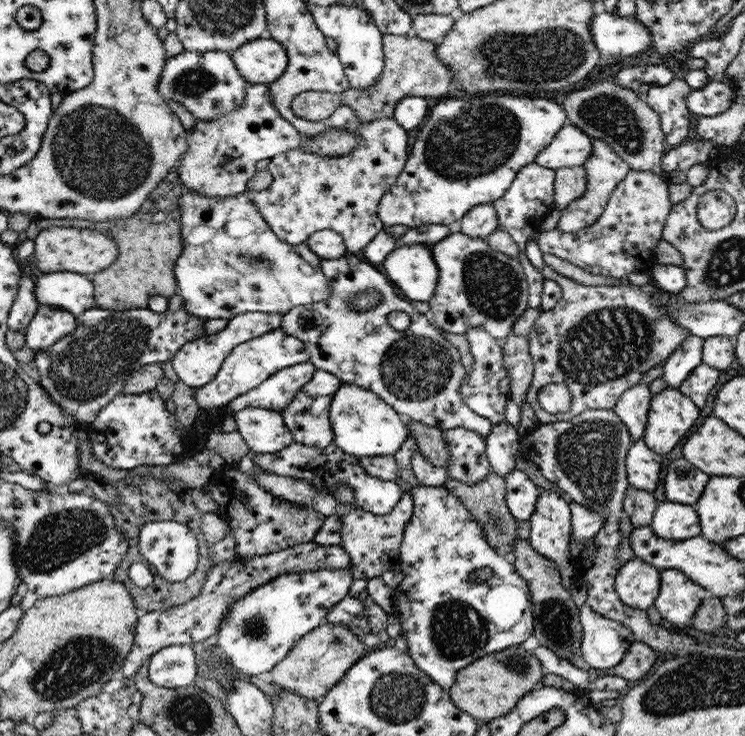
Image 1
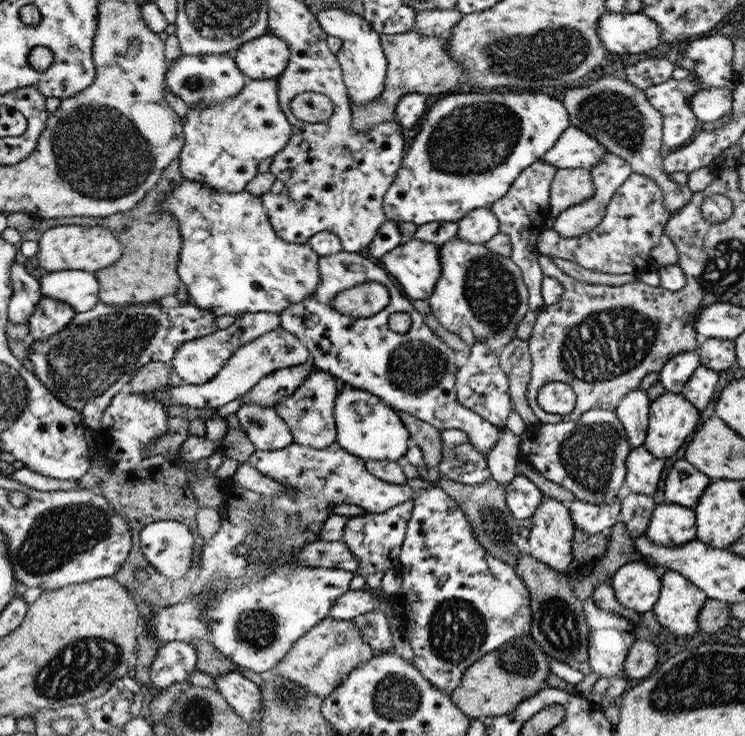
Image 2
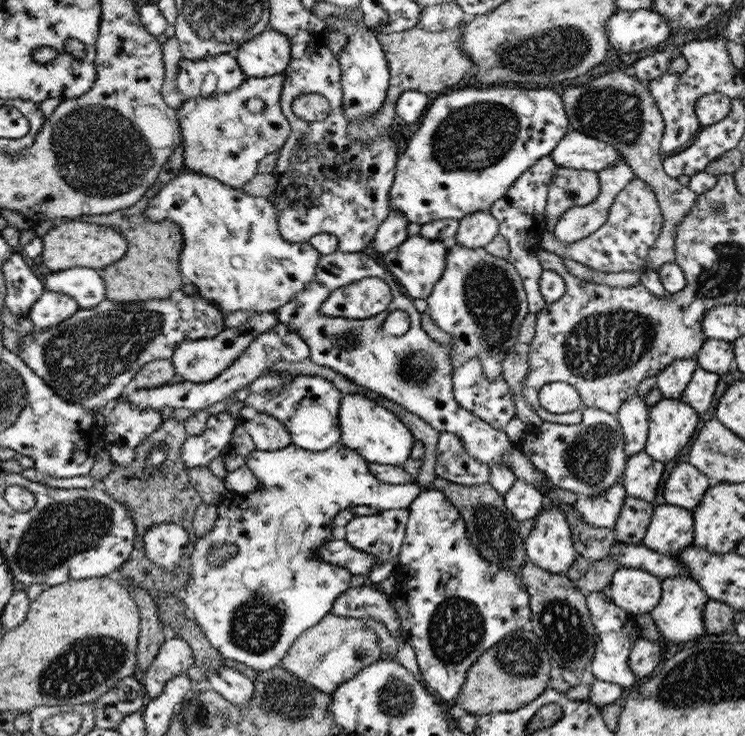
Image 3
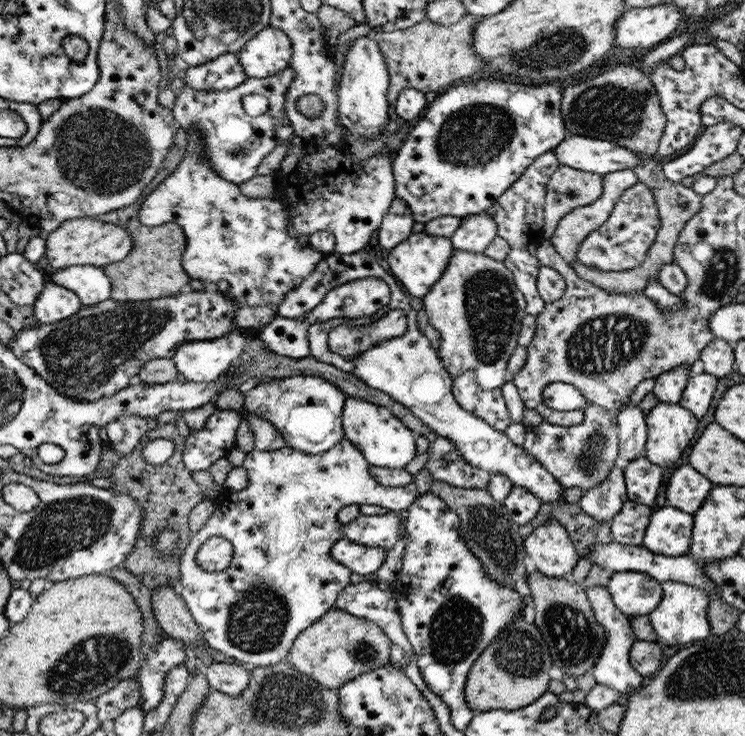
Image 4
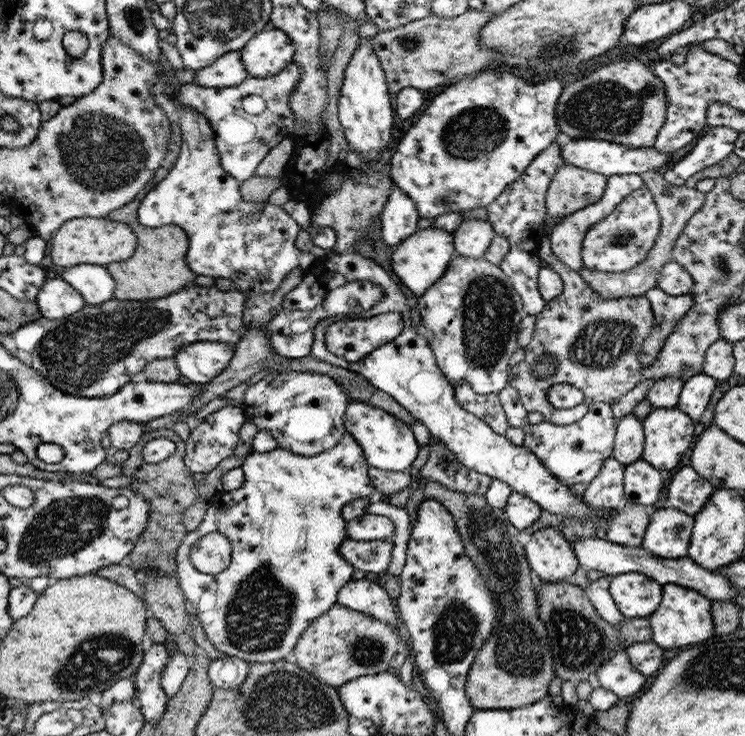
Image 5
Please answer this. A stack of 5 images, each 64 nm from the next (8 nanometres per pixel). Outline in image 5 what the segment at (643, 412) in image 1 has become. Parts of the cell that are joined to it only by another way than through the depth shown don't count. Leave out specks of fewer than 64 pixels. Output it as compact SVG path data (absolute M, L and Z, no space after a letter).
M634 411L617 422L613 457L624 466L640 460L643 455L645 432L643 421L636 417Z

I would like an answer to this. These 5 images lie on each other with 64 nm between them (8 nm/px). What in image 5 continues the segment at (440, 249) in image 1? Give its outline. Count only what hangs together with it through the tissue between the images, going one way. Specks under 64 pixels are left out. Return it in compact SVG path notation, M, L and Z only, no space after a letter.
M453 254L448 269L418 300L418 309L424 326L434 333L429 347L436 358L436 364L452 386L469 382L478 394L498 394L508 385L510 358L516 351L517 336L521 320L527 315L522 298L514 290L508 275L485 258L464 258Z

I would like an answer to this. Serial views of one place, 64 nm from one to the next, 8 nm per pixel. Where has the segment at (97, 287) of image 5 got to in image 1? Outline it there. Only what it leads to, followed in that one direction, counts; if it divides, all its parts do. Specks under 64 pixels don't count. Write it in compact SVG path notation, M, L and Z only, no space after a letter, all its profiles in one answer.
M78 272L44 273L36 280L34 295L39 305L63 308L75 317L97 304L94 282Z

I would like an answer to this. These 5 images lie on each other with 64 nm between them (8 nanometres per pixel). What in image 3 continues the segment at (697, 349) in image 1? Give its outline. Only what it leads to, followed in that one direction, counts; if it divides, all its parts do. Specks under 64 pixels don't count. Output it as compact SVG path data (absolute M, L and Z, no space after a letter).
M676 360L657 374L657 386L664 397L679 399L686 390L697 360Z

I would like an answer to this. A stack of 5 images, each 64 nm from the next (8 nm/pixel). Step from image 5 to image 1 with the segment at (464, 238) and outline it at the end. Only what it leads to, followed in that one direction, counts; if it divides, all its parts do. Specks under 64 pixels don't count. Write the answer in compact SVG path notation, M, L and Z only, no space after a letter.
M493 203L478 204L478 206L472 207L456 227L464 236L487 239L499 227Z

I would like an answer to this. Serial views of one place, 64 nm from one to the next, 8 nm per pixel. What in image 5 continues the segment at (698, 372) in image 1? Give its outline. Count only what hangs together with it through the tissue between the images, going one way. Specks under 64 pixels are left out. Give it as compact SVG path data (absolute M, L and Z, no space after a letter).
M698 373L689 378L684 384L676 405L682 412L688 413L693 421L699 421L704 410L710 404L710 398L714 394L717 380L704 374Z

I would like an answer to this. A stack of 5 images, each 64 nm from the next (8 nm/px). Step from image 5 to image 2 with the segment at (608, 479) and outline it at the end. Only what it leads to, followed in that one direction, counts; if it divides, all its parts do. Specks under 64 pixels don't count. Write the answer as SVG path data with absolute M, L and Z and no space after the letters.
M616 497L610 505L594 505L575 501L569 505L573 526L589 534L610 530L620 520L621 498Z

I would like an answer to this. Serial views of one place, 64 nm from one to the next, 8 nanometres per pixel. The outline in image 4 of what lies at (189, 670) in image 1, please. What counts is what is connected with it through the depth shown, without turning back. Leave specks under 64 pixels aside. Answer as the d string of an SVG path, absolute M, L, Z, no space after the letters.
M168 636L148 651L146 664L135 678L141 688L141 708L145 714L158 708L164 698L165 679L175 666L186 662L186 650L180 639Z

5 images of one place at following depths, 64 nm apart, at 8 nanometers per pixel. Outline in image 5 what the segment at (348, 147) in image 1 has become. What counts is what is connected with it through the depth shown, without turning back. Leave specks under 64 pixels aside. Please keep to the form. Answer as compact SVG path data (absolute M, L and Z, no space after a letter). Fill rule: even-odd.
M295 60L275 75L266 78L250 77L238 86L230 88L206 88L194 83L184 83L177 92L177 100L183 106L196 108L201 112L214 131L214 144L220 159L220 166L240 183L255 175L258 165L268 151L280 144L286 137L294 136L295 116L290 108L290 95L295 91L301 68ZM262 96L266 110L262 114L244 112L243 98Z

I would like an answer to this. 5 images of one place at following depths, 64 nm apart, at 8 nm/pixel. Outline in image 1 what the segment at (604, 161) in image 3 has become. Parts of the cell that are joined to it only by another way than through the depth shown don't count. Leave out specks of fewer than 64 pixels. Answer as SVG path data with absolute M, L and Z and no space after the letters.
M570 124L562 125L554 138L533 160L534 163L556 170L573 166L583 166L591 155L592 137L581 128Z

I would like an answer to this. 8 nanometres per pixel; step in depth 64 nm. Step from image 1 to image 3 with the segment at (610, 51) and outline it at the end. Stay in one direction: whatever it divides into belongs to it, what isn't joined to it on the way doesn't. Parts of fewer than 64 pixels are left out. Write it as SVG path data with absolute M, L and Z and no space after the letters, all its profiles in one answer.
M640 9L616 12L606 22L605 34L611 48L622 52L640 52L654 48L670 36L668 21L655 10Z

